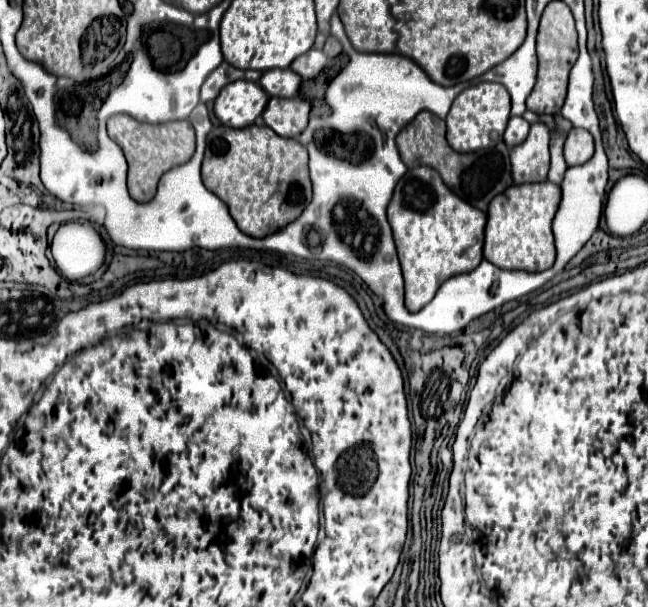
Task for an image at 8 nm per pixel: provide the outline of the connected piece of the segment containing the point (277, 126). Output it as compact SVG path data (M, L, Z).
M271 98L263 120L283 138L297 138L309 122L311 104L303 98Z

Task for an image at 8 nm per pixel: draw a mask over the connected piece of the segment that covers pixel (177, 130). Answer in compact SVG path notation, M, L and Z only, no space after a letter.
M117 114L109 118L107 132L121 146L127 158L127 164L129 164L127 186L129 186L131 198L137 202L151 200L155 196L159 178L167 170L189 162L195 152L195 130L187 120L167 122L167 124L143 124L127 114Z

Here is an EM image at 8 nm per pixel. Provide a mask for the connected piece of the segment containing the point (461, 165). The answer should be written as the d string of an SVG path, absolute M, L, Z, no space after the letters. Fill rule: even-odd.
M421 112L415 116L413 122L409 122L397 136L397 148L401 154L401 160L407 168L415 166L429 166L439 172L443 182L465 202L479 210L487 210L489 202L507 190L511 182L511 164L509 164L509 150L501 142L493 150L479 150L479 152L469 152L469 154L459 154L455 152L447 140L445 140L445 122L437 118L431 112ZM495 154L495 160L493 160Z

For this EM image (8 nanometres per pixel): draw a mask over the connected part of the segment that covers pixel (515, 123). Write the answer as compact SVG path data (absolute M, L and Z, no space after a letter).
M511 118L509 124L507 124L507 130L505 130L505 144L509 148L521 144L529 134L529 122L523 120L523 118Z

